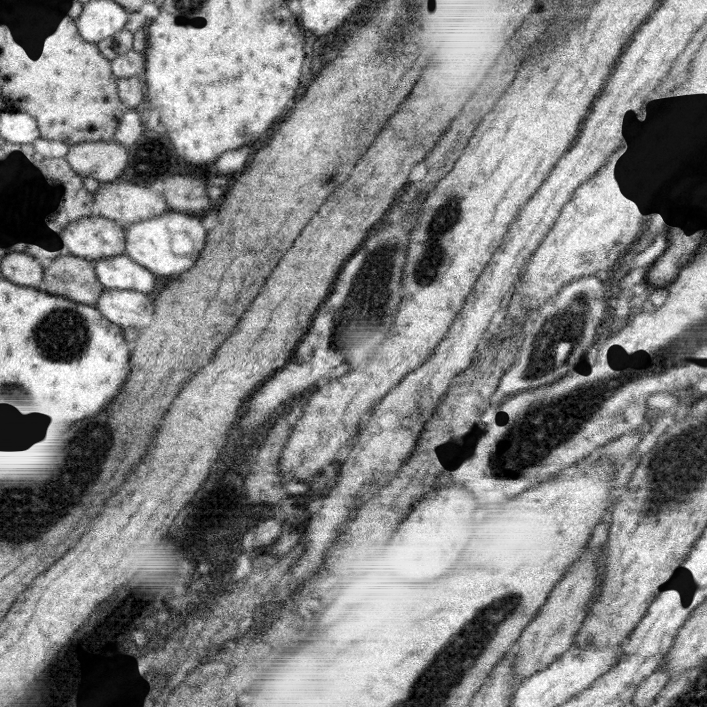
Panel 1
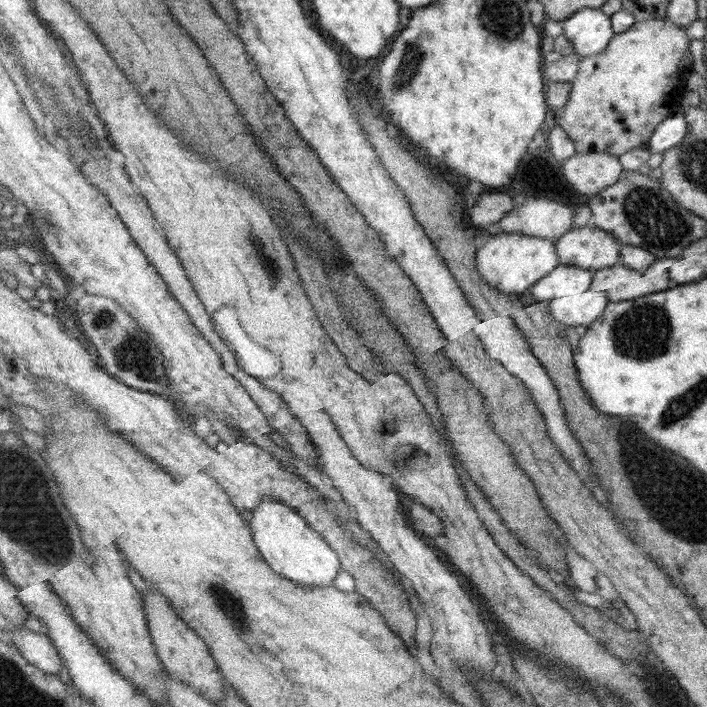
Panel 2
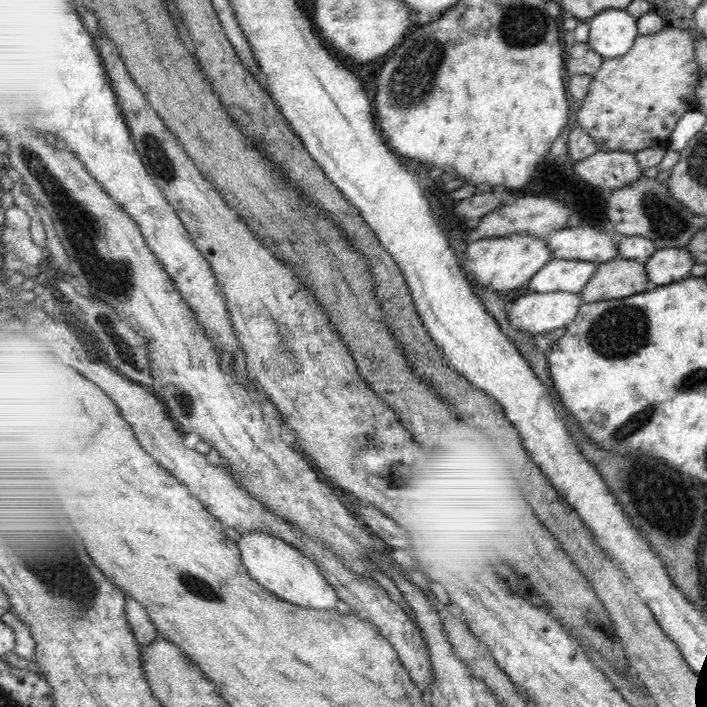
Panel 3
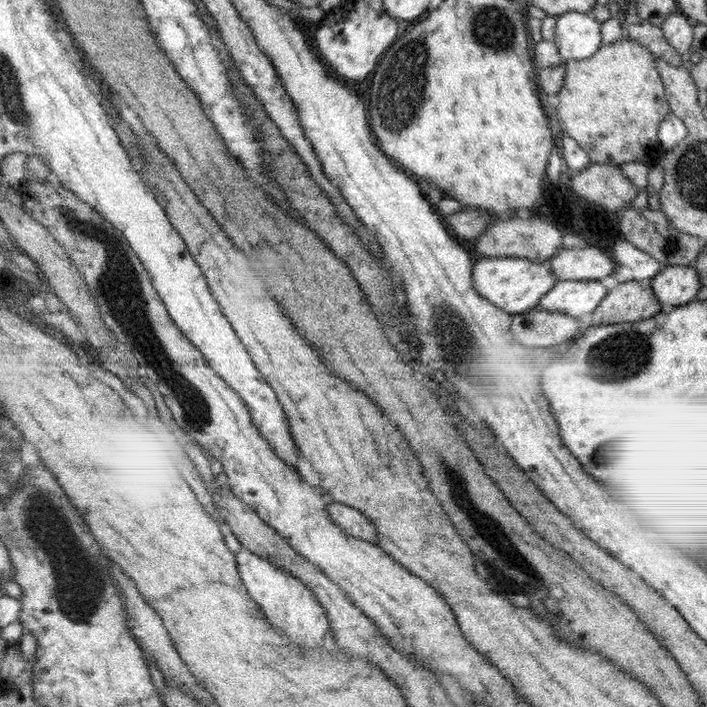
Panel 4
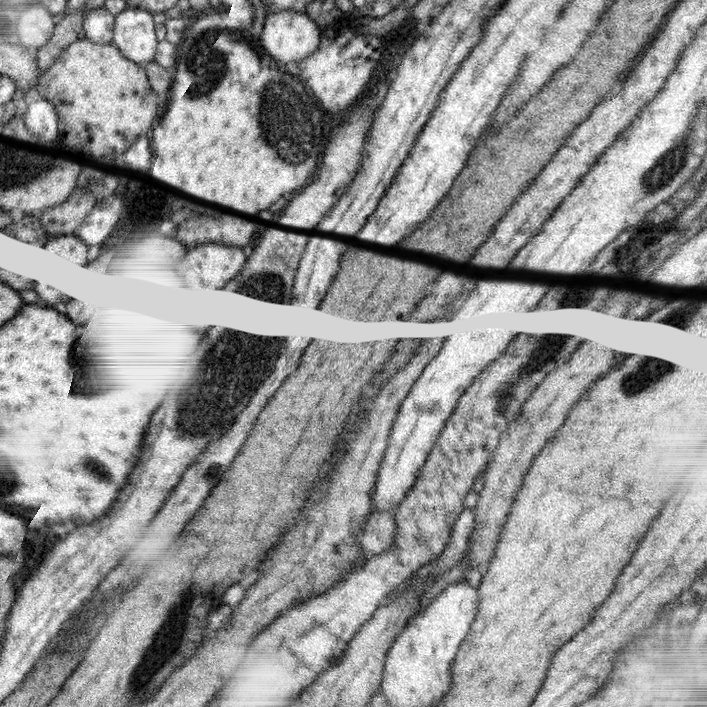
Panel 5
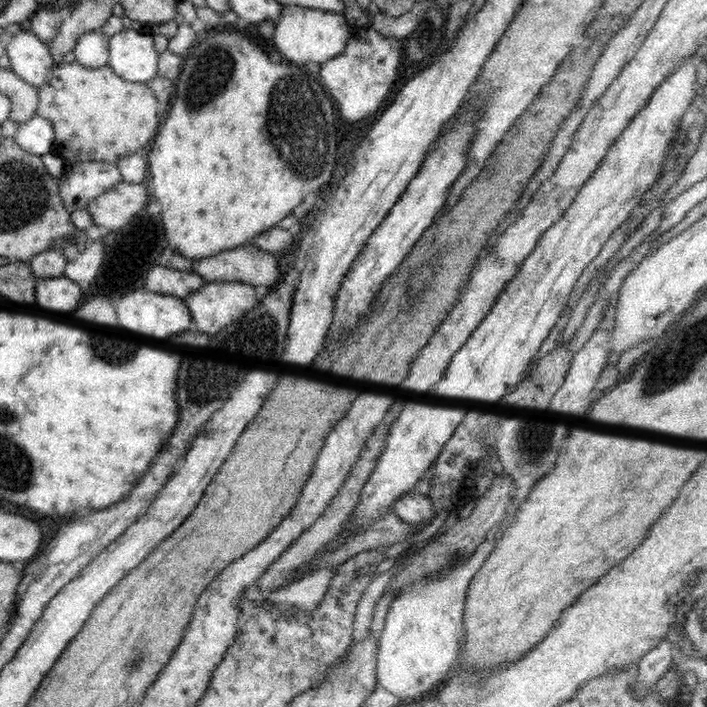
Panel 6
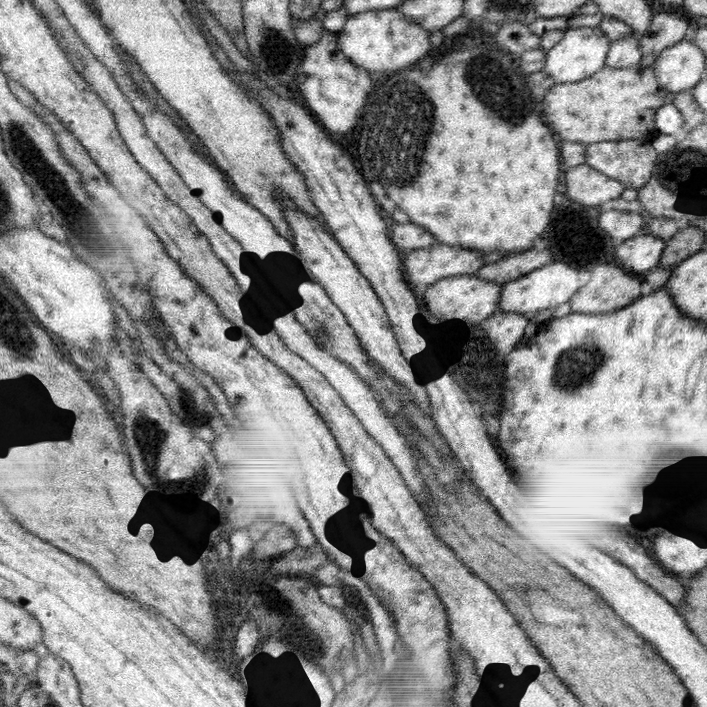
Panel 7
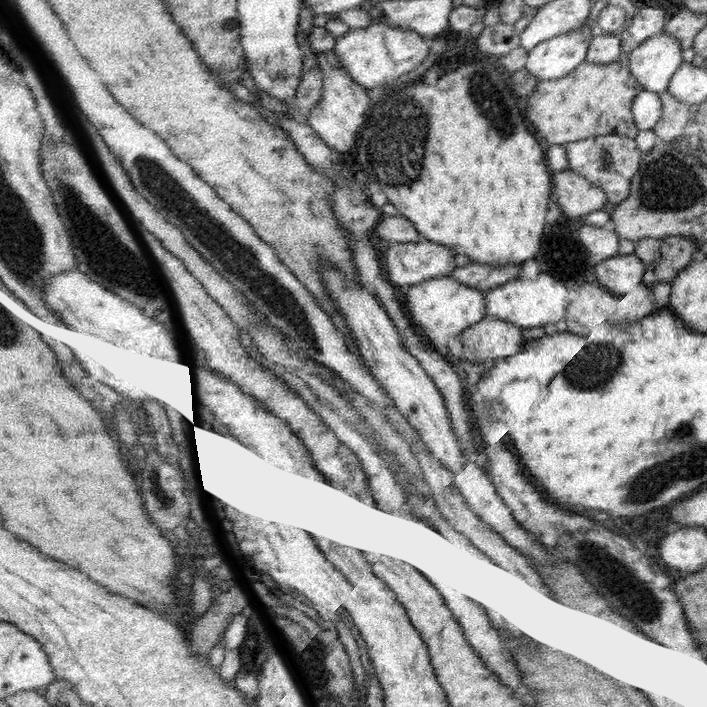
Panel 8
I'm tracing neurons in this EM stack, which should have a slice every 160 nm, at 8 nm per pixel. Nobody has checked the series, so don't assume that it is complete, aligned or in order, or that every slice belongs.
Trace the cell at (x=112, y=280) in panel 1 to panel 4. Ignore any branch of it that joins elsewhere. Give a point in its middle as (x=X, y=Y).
(x=569, y=298)

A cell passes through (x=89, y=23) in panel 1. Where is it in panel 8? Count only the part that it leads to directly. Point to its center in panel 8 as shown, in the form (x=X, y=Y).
(x=558, y=57)

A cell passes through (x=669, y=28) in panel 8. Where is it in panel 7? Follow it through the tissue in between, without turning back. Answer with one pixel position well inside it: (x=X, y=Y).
(x=706, y=39)

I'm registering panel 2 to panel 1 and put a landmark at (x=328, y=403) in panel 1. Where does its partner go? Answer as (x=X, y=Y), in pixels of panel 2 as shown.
(x=390, y=397)

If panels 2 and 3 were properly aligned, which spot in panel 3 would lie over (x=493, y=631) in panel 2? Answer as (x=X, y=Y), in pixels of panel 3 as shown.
(x=484, y=642)

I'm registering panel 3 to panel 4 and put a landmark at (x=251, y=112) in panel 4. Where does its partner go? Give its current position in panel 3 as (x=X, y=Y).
(x=244, y=101)

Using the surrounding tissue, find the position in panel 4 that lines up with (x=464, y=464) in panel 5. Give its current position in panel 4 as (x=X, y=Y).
(x=229, y=465)

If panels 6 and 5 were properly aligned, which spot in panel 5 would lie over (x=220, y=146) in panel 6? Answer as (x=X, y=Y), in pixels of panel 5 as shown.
(x=214, y=153)

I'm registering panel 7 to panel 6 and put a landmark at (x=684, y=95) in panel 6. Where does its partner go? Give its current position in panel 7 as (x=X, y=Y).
(x=19, y=93)

